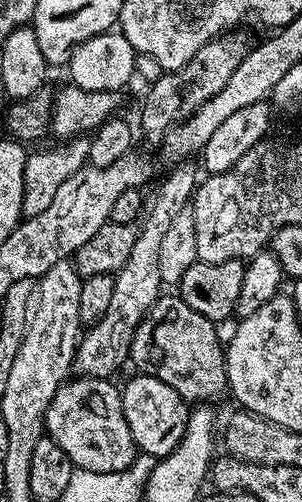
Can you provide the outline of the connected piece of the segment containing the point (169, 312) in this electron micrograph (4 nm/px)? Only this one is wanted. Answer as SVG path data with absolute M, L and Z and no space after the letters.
M161 294L160 298L154 301L152 308L144 314L144 320L134 333L130 352L131 366L136 366L137 372L156 375L158 381L166 381L166 385L170 385L170 389L174 389L185 401L220 399L228 391L228 366L224 364L225 344L222 339L220 343L216 331L218 331L217 324L202 317L202 313L194 313L194 309L190 309L190 305L186 305L186 301L182 301L179 294Z

